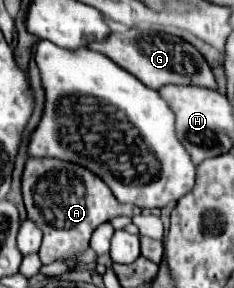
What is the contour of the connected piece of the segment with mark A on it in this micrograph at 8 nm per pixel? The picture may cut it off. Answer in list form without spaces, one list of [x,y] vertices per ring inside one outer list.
[[[35,157],[25,163],[23,199],[27,207],[27,217],[35,221],[43,231],[43,243],[39,249],[43,265],[87,249],[91,233],[101,223],[119,215],[133,217],[141,213],[137,205],[119,203],[109,185],[103,183],[97,173],[87,171],[87,167],[47,157]]]

